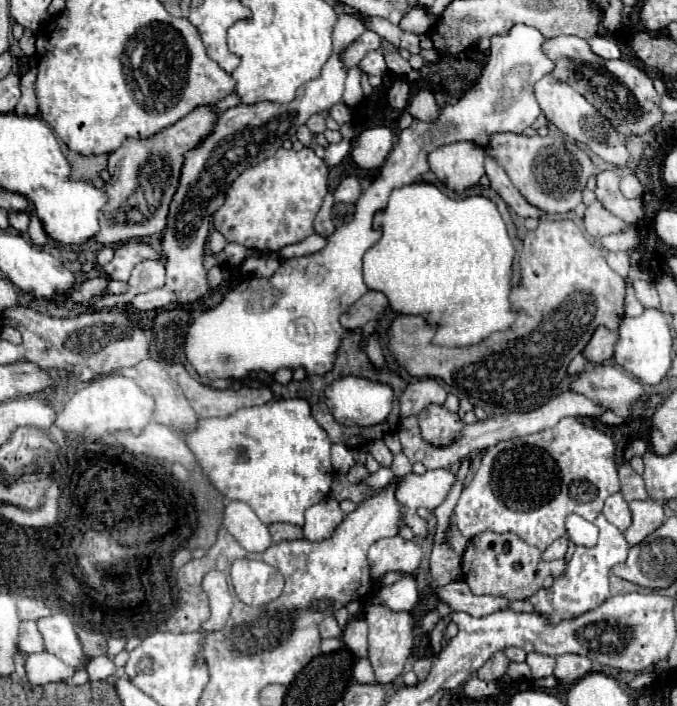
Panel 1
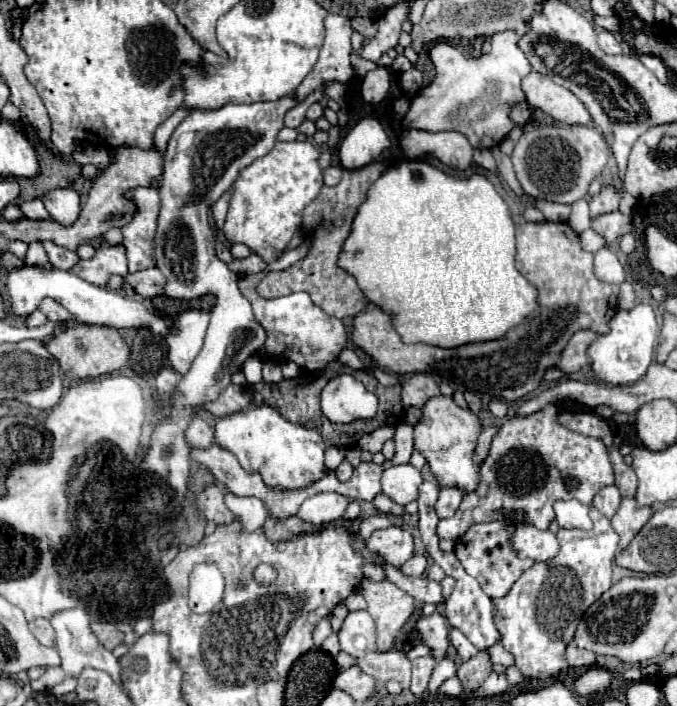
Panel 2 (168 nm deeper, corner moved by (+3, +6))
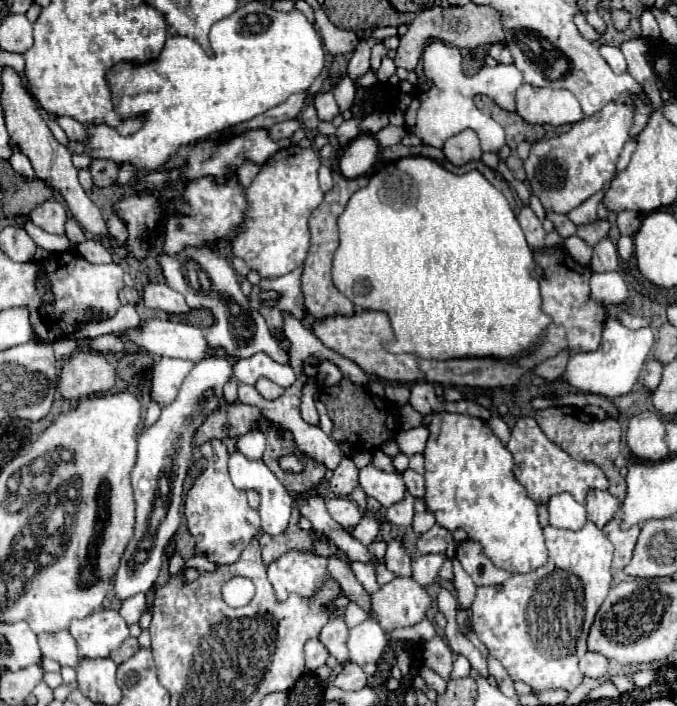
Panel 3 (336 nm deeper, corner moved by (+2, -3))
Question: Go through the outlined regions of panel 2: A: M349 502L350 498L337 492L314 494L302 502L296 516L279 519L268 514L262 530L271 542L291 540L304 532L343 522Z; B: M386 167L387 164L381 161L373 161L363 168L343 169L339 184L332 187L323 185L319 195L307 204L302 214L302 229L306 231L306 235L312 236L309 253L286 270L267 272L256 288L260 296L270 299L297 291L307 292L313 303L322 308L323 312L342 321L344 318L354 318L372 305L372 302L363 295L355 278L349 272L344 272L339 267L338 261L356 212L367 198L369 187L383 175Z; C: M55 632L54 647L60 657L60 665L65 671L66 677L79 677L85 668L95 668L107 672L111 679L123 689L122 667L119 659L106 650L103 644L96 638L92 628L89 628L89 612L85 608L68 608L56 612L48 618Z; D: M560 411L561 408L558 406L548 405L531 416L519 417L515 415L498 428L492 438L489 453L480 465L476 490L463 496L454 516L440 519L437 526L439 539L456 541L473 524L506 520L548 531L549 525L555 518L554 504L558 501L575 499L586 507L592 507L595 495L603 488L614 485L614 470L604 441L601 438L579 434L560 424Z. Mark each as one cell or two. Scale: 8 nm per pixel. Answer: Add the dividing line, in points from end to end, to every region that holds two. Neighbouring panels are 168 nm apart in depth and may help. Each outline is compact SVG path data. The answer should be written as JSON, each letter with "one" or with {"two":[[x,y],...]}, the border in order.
{"A":{"two":[[296,515],[304,521],[322,526]]},"B":"one","C":"one","D":"one"}

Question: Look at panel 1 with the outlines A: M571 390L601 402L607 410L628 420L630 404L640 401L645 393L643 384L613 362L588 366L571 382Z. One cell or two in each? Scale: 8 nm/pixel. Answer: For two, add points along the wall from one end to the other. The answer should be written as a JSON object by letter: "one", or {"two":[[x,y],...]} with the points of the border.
{"A":"one"}

